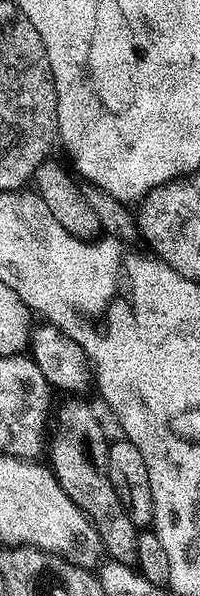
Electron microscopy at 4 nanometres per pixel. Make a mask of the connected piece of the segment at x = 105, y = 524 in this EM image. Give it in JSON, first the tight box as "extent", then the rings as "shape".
{"extent":[48,400,140,552],"shape":[[[82,400],[66,401],[70,402],[62,402],[59,406],[57,403],[48,426],[48,454],[50,450],[48,465],[53,470],[60,488],[68,492],[68,500],[72,500],[72,504],[76,504],[76,508],[80,508],[80,512],[84,512],[84,516],[88,516],[88,520],[96,528],[103,551],[110,552],[117,546],[132,548],[136,544],[140,530],[132,524],[132,520],[128,520],[128,512],[124,512],[124,504],[120,504],[120,496],[116,496],[116,488],[112,488],[112,476],[108,472],[110,442],[108,437],[106,438],[106,430],[88,403],[78,402]]]}

